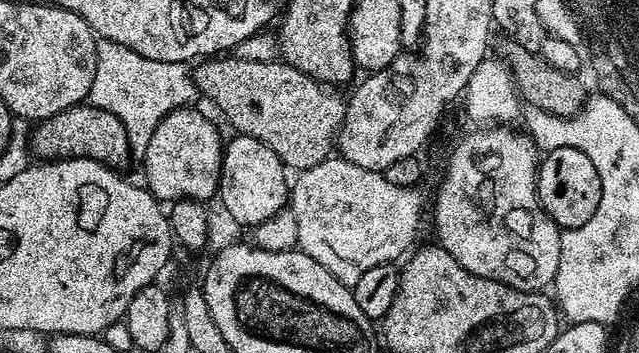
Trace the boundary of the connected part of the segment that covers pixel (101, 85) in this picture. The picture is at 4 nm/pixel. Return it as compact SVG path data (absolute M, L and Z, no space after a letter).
M98 39L95 78L87 100L96 108L115 114L115 118L123 122L123 130L127 130L129 146L134 153L144 153L147 142L151 142L151 134L155 134L155 128L167 114L192 105L198 96L193 73L185 64L155 62L155 58L143 58L143 54L135 54L135 50L127 46Z

